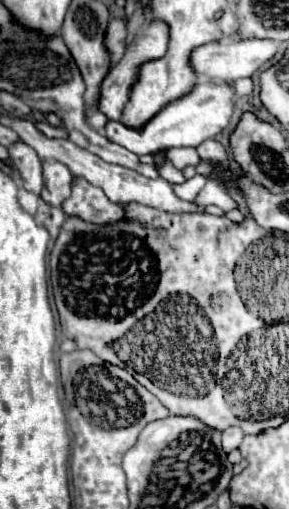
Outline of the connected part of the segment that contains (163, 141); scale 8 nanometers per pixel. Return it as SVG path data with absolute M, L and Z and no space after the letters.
M206 79L198 83L192 93L182 97L180 101L172 101L166 105L148 125L142 127L142 131L134 131L124 127L118 121L108 121L104 127L104 135L108 141L122 145L124 149L136 153L136 155L146 155L154 153L158 149L170 149L170 147L196 147L206 139L216 137L230 121L234 111L234 83L224 81L216 83L212 79Z

